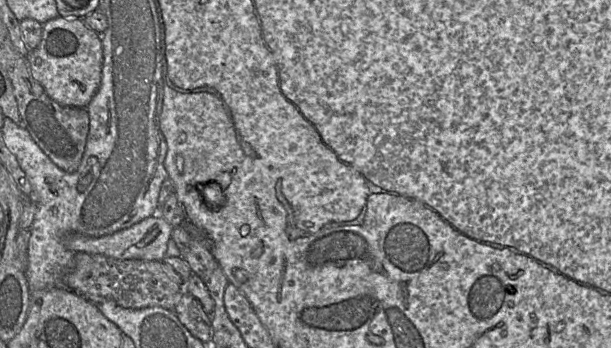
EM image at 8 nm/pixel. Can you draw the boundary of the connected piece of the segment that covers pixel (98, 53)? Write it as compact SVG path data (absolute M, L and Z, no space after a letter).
M58 16L43 24L39 45L29 51L26 60L36 82L57 103L86 108L97 92L102 76L102 35L90 29L83 19Z

